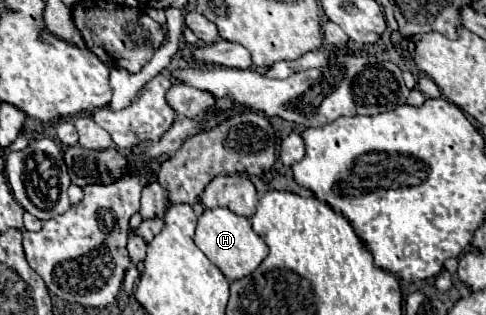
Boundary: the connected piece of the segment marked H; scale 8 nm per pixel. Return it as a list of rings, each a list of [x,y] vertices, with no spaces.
[[[207,208],[197,222],[195,244],[225,274],[227,280],[249,276],[267,256],[267,244],[253,232],[249,218],[233,214],[229,208]]]

